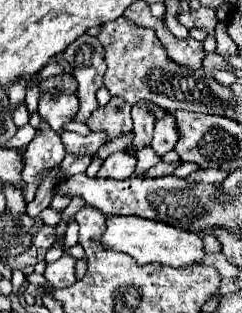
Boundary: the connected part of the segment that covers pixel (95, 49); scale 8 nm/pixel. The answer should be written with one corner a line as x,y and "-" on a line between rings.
83,34
65,50
67,62
75,68
75,80
79,84
79,110
73,122
85,122
97,108
95,92
103,86
103,74
107,70
103,60
103,46
97,38

